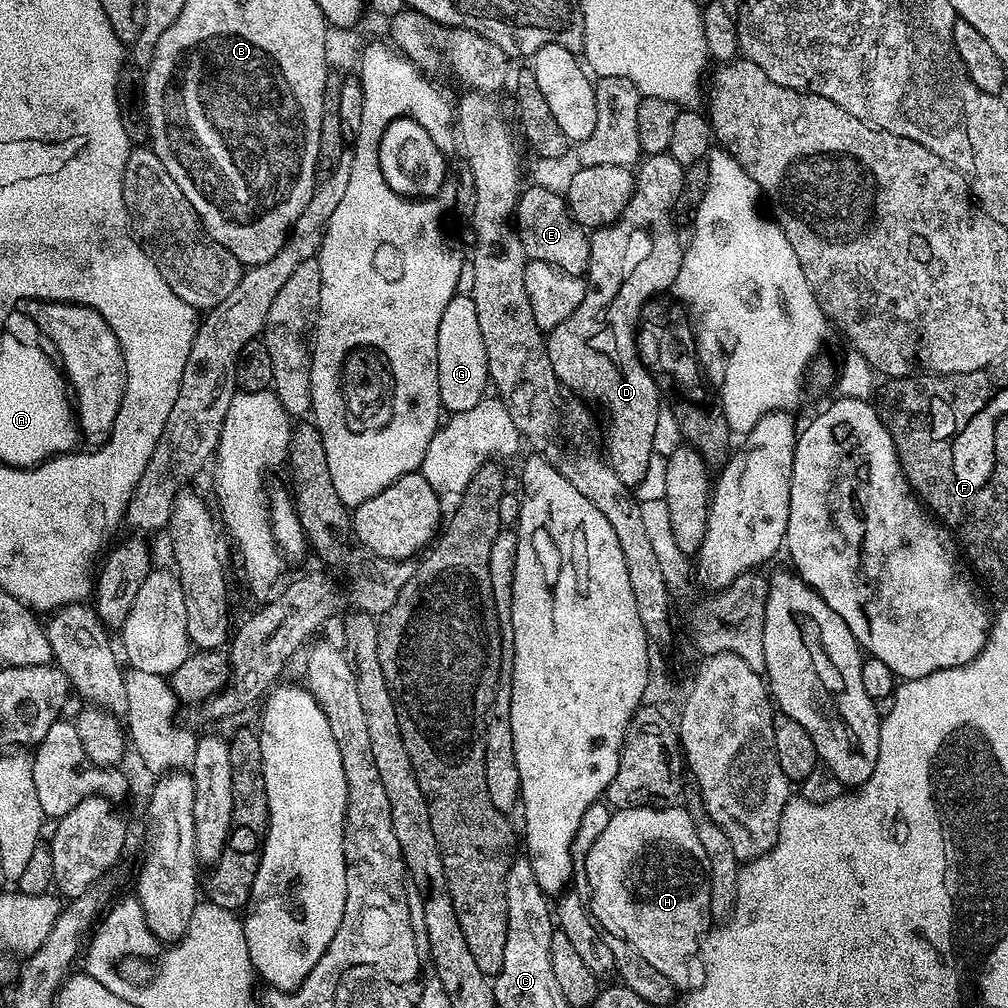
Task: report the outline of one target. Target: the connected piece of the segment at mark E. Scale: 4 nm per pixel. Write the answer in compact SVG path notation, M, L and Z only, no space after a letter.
M528 188L520 193L514 217L516 233L522 242L522 250L528 260L550 262L568 274L587 277L590 266L590 236L572 217L567 199L552 188Z

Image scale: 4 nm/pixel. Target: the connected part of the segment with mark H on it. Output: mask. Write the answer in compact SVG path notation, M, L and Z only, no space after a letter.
M641 806L617 808L606 830L587 845L584 876L588 879L587 899L593 920L605 933L621 936L654 970L666 974L681 993L700 988L704 981L704 963L700 960L700 941L710 927L710 874L706 850L698 842L697 821L680 806Z

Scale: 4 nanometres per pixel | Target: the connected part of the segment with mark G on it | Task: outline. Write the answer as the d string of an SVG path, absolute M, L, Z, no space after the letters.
M454 295L442 310L442 322L438 322L438 394L440 406L451 414L470 410L485 399L490 388L486 342L482 342L482 329L478 326L478 314L474 310L471 295Z

